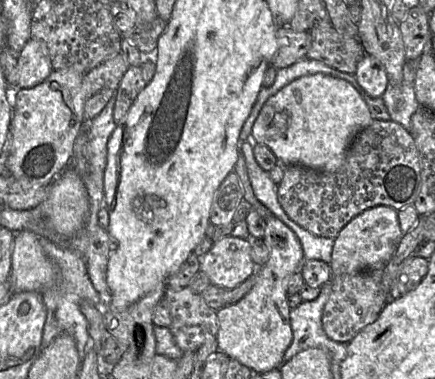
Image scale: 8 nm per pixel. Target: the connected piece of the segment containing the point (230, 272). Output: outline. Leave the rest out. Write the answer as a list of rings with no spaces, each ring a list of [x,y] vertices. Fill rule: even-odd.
[[[223,237],[198,258],[200,270],[208,276],[211,284],[226,290],[240,285],[257,270],[249,238]]]

